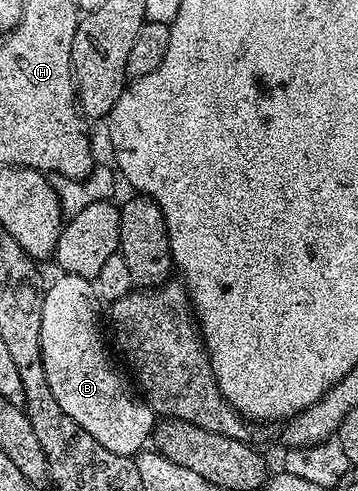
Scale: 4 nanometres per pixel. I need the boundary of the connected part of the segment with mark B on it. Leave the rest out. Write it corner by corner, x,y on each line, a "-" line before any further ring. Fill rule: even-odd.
69,275
59,276
49,285
48,291
43,292
44,304
42,313
42,329
40,330
40,347
46,360
48,384
52,386
54,397
66,415
86,429
92,437
97,439
106,449
119,455
135,457
145,450
154,426
154,412
147,402
135,390
128,388
128,383
112,368
112,359
104,348
104,339
100,336
100,319
96,316
96,307
92,304
94,287
89,280

